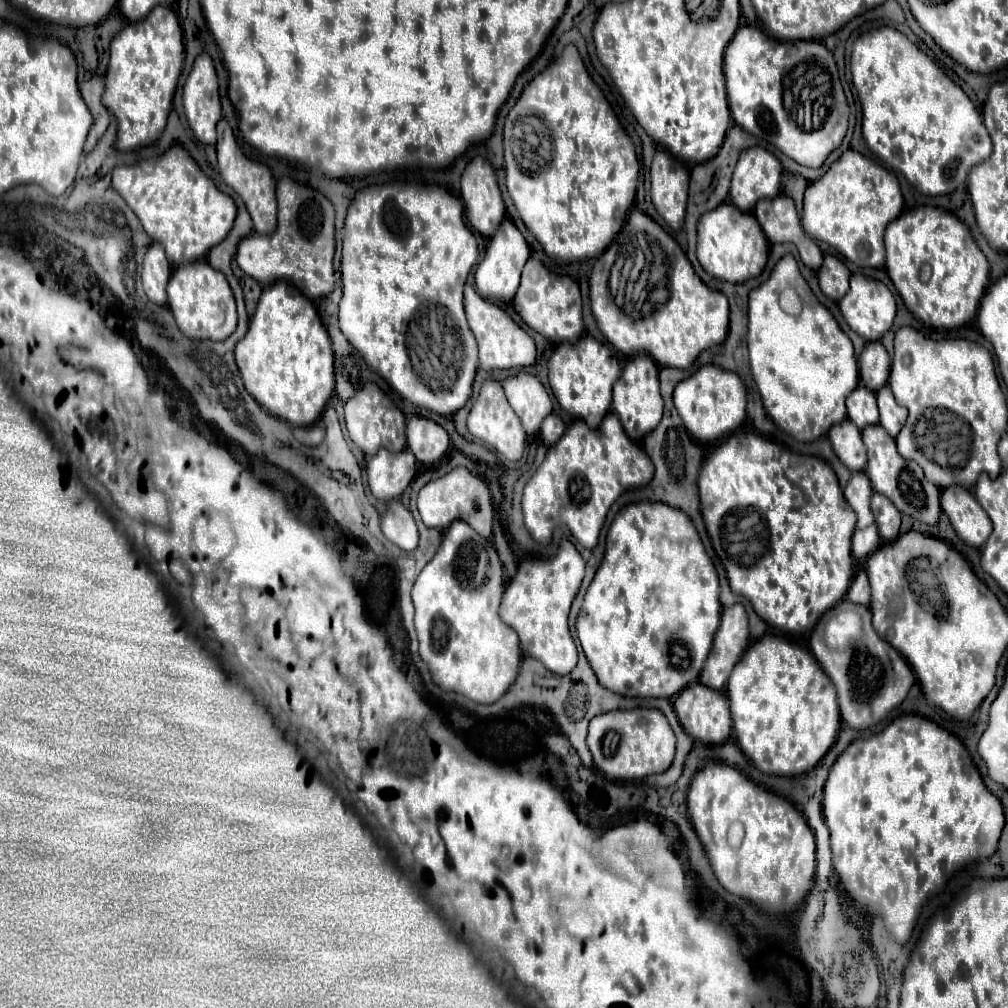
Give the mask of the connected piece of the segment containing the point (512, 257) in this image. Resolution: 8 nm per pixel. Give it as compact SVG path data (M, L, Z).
M506 217L500 223L500 227L496 229L496 235L490 237L490 243L486 247L486 255L476 269L476 289L478 289L478 293L486 299L510 301L514 297L518 285L520 285L520 273L522 273L522 267L528 261L528 257L530 257L530 247L526 243L526 239L522 237L522 233L514 225L514 221L510 217Z

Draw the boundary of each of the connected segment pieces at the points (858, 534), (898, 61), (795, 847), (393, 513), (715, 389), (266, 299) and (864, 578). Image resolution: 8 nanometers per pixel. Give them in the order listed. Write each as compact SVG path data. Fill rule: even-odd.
M870 525L866 529L856 529L852 535L852 553L856 559L864 559L872 551L876 551L880 545L880 535L876 531L876 525Z
M878 27L876 31L868 31L864 35L860 35L856 41L854 41L854 47L852 47L852 57L850 57L850 71L852 71L852 81L854 81L854 87L858 91L858 99L860 99L860 105L862 105L862 135L864 135L864 141L866 145L870 147L870 151L874 155L878 155L882 161L886 161L888 167L892 167L894 171L900 171L920 193L924 195L944 195L944 193L952 193L958 185L962 185L966 181L964 175L968 175L970 167L988 159L988 155L992 153L992 141L990 141L990 135L982 123L982 117L980 113L976 113L976 107L974 103L968 99L968 95L962 91L962 87L958 87L924 51L920 51L904 33L892 29L892 31L880 31L880 29L892 29L892 27Z
M704 759L702 767L696 771L696 775L688 785L686 805L688 805L688 815L692 819L694 831L704 843L710 865L720 885L726 891L752 901L758 909L770 915L788 913L804 901L804 897L812 889L816 845L804 815L792 803L756 785L752 779L742 775L734 765L716 761L716 759Z
M394 499L388 503L386 513L380 517L380 527L386 539L390 539L400 549L414 551L418 547L418 529L414 517L400 501Z
M706 365L702 367L694 377L682 381L676 385L674 389L674 405L686 425L686 429L698 439L698 441L716 441L716 439L722 439L726 435L730 435L746 417L746 387L742 383L742 379L734 373L734 371L728 371L728 369L720 369L716 365Z
M276 281L262 291L250 329L236 345L246 391L270 413L292 425L312 425L334 391L334 355L314 303L292 283Z
M858 571L858 575L854 577L848 595L846 595L852 603L860 603L860 605L868 605L870 603L870 587L868 587L868 575L866 571Z

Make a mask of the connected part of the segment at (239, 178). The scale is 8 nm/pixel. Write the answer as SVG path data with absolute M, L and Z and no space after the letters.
M222 119L218 123L218 143L216 143L216 149L218 149L218 171L220 171L220 177L226 185L230 185L246 203L250 215L252 215L252 221L254 221L254 229L258 233L272 233L276 229L276 183L274 183L274 177L270 173L270 169L262 163L256 163L256 161L248 161L242 153L242 149L238 147L236 143L236 137L234 137L234 131L228 123L228 119Z

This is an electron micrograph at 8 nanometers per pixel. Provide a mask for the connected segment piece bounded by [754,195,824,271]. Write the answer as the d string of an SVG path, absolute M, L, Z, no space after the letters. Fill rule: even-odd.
M778 195L776 199L760 199L754 215L770 243L794 243L804 265L816 271L822 267L822 251L816 241L806 235L792 197Z

